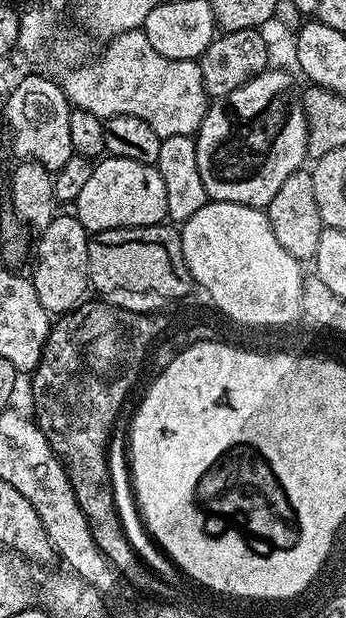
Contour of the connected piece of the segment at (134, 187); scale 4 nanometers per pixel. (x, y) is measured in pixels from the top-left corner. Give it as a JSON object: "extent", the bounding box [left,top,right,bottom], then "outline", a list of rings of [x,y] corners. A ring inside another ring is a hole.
{"extent":[76,155,168,235],"outline":[[[106,155],[94,165],[92,175],[88,175],[76,208],[78,222],[91,235],[113,229],[135,229],[161,225],[167,220],[168,194],[164,192],[164,179],[160,179],[157,167],[136,163],[136,159]]]}

